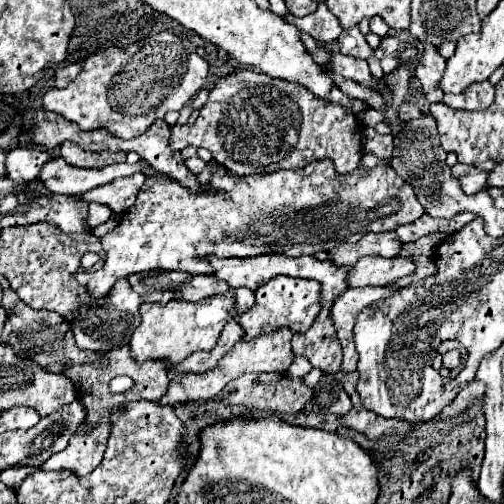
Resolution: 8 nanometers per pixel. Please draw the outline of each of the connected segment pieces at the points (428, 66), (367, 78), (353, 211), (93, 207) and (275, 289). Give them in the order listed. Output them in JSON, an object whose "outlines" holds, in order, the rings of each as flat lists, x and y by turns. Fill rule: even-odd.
{"outlines":[[[426,46,422,56,418,58,414,74,422,82,422,88,426,92,428,102,440,102,440,104,444,102,442,100,444,94,440,94,440,90,436,88,442,74,444,74,444,68,446,68,446,60,438,54,438,50,432,46]],[[332,54,330,60,328,60,328,66,334,74,338,76,344,76,348,80,354,80,362,86,370,86,374,82,370,70,368,70,368,64,366,60,360,60,360,58,352,58,352,56,344,56,344,54]],[[316,160,296,170,278,170,272,174,252,176,228,176,226,168,216,164,204,168,198,174,200,182,208,182,216,194,192,194,180,182,172,182,164,176,148,176,144,190,140,190,134,206,130,206,118,226,100,238,102,248,108,252,104,266,98,272,80,272,76,280,94,296,104,296,122,276,142,270,178,270,190,274,212,276,214,270,208,256,218,258,252,258,260,254,284,254,304,256,320,250,332,250,344,242,358,242,368,232,390,232,402,224,416,222,424,214,424,206,418,202,412,186,408,186,388,164,364,170,358,166,348,174,336,174,332,162]],[[90,204,88,206,88,228,94,230,98,224,104,224,110,216,112,216,112,210,104,204]],[[276,276,268,284,260,286,260,290,256,290,254,306,238,316,238,324,244,330,244,340,254,340,262,334,276,332,284,326,290,328,292,332,306,332,316,320,318,312,320,312,320,284,316,280]]]}

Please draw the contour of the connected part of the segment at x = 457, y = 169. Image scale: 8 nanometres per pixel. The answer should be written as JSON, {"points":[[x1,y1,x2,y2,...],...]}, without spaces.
{"points":[[456,164,452,168,452,176,460,180,460,188,464,190,464,194,476,194,486,186,488,172,478,170,474,166,466,166,466,164]]}

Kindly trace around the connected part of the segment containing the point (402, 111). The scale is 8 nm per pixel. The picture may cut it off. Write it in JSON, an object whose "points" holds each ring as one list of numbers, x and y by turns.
{"points":[[404,102,398,106,398,118,402,122,408,122,412,118,420,118,420,108,416,104,410,104,410,102]]}

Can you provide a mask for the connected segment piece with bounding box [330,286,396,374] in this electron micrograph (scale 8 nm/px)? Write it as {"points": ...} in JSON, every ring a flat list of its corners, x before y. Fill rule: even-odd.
{"points":[[346,288,340,296,336,296,334,306,330,308,330,318,334,322,336,328,336,336,342,344,344,350,344,360,340,366,340,372,348,374,356,370,358,362,358,354,352,340,352,328,356,322,356,316,360,314,362,308,370,306,372,302,378,302,382,298,388,298,392,292,396,292,394,288]]}

